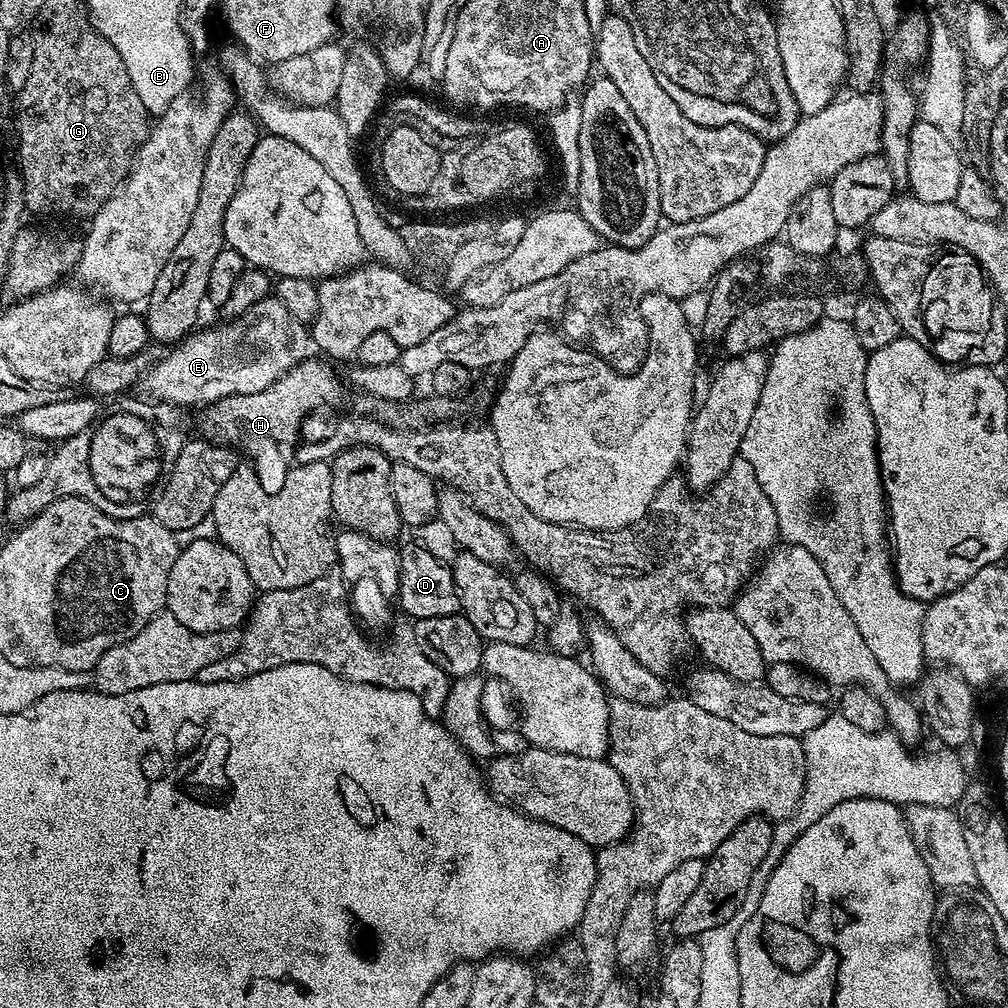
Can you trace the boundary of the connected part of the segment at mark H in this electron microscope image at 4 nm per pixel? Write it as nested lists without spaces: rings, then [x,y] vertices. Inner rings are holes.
[[[319,359],[303,360],[278,378],[278,382],[266,386],[266,390],[258,390],[258,394],[226,396],[207,405],[205,412],[208,413],[204,420],[213,432],[211,435],[223,438],[229,445],[239,445],[242,452],[244,447],[245,454],[249,456],[245,457],[262,482],[262,490],[270,493],[282,490],[284,478],[294,466],[303,420],[317,408],[336,406],[334,404],[344,396],[344,388],[332,369],[335,367],[327,359]]]

